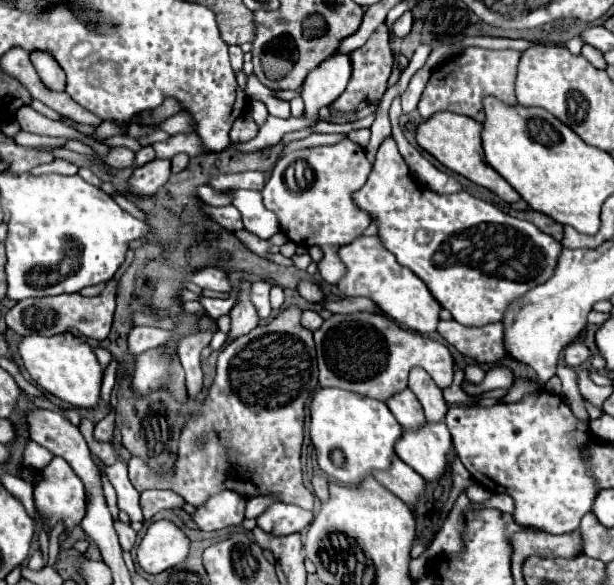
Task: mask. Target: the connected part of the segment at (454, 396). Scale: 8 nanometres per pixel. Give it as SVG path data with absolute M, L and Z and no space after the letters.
M453 365L454 379L453 383L443 390L443 396L449 404L458 404L470 400L470 397L461 389L465 377L459 365Z

